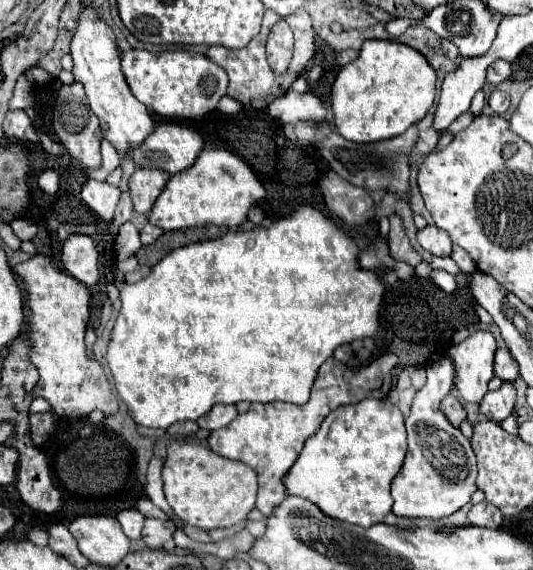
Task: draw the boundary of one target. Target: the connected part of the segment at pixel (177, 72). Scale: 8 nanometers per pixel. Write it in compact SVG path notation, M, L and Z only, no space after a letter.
M128 50L122 52L122 72L126 76L126 82L132 90L132 94L152 112L164 116L164 118L200 118L208 112L212 112L218 104L218 100L226 94L228 86L228 76L226 72L210 62L204 54L196 52L162 52L162 54L152 54L148 50Z

